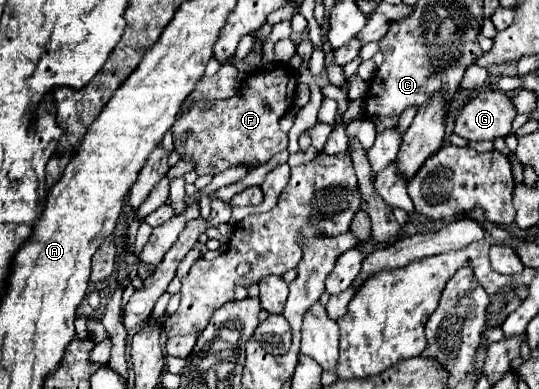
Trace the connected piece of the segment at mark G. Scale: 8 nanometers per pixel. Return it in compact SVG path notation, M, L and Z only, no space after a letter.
M486 90L462 108L454 132L466 140L506 138L512 130L514 118L516 108L512 98L498 90Z

